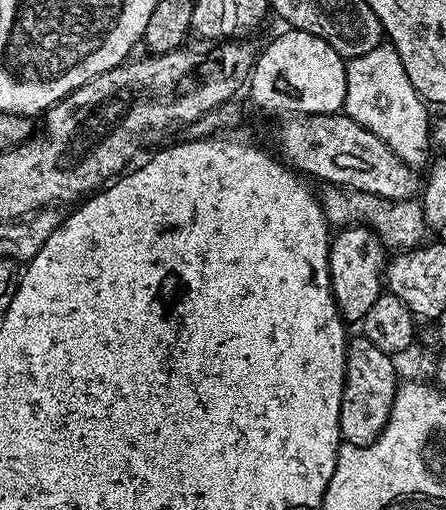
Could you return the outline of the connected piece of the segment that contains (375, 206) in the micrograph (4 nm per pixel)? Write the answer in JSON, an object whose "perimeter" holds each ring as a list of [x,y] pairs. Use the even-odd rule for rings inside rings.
{"perimeter":[[[324,185],[321,190],[323,214],[332,227],[342,228],[352,224],[369,226],[388,247],[414,248],[424,241],[423,233],[429,230],[422,205],[418,201],[394,202],[360,190],[348,190],[337,185]]]}

